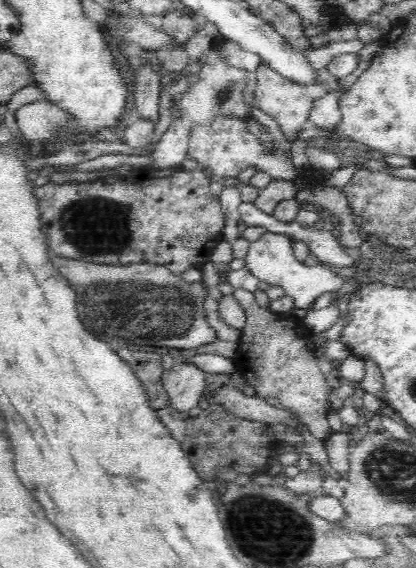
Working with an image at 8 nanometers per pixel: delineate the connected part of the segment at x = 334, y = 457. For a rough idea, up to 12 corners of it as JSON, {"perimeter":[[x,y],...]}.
{"perimeter":[[354,431],[333,432],[323,441],[330,468],[345,484]]}

